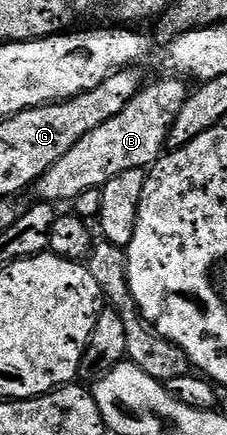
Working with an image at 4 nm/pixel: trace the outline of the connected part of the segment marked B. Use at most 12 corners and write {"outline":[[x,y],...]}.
{"outline":[[146,83],[115,118],[79,138],[37,181],[73,202],[166,151],[191,91]]}

